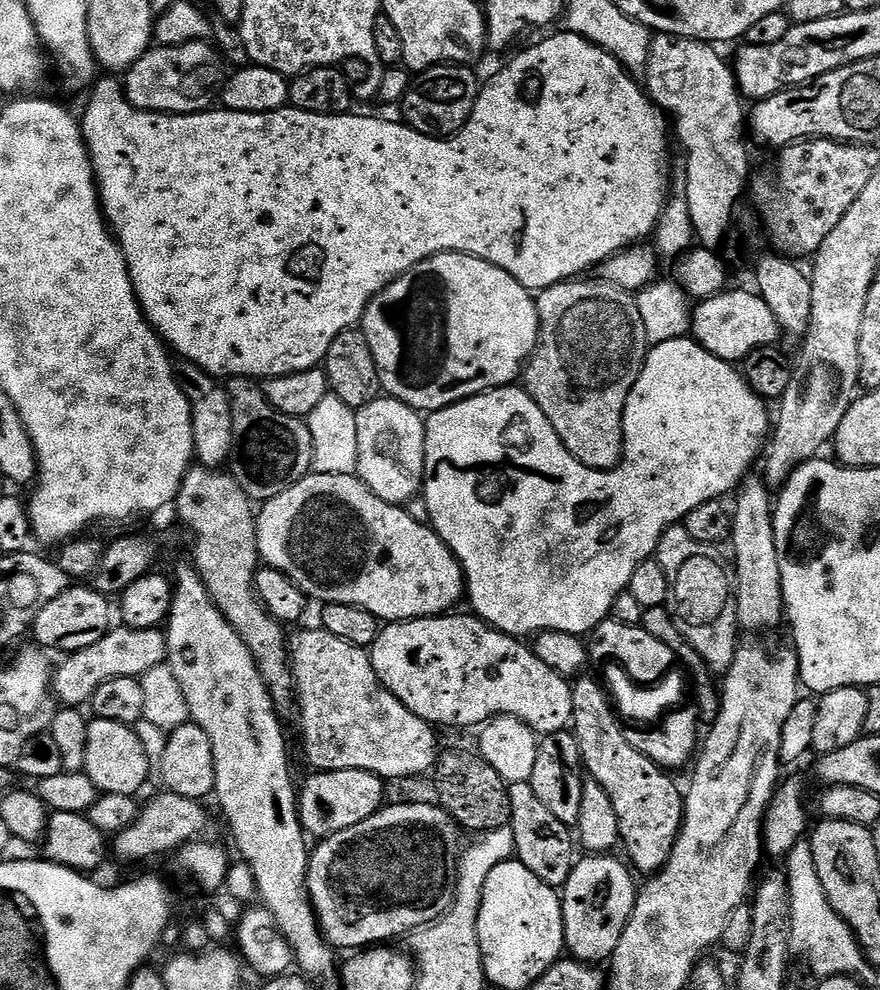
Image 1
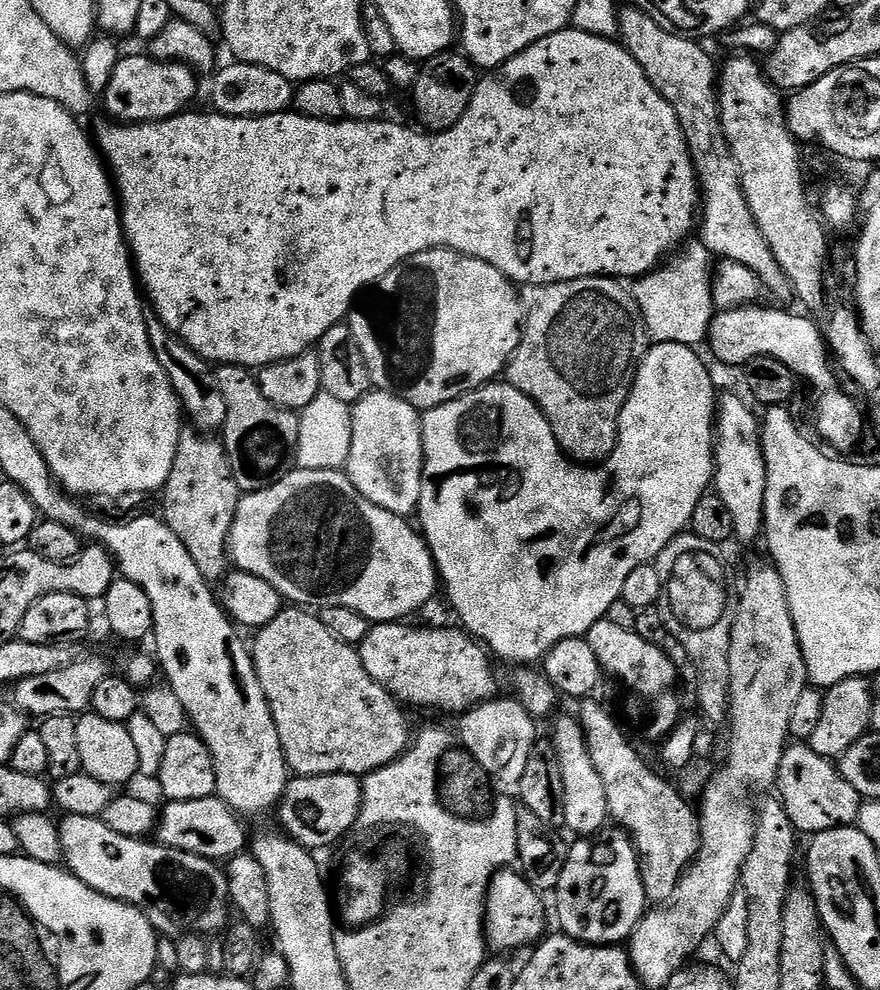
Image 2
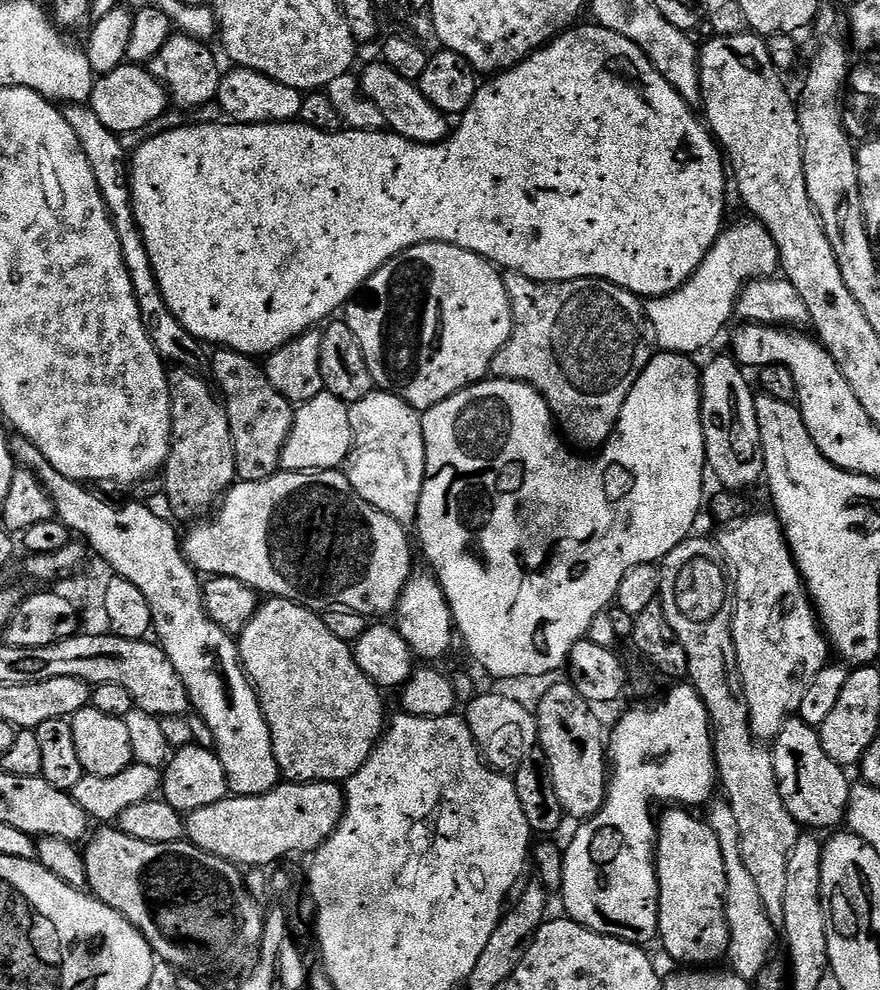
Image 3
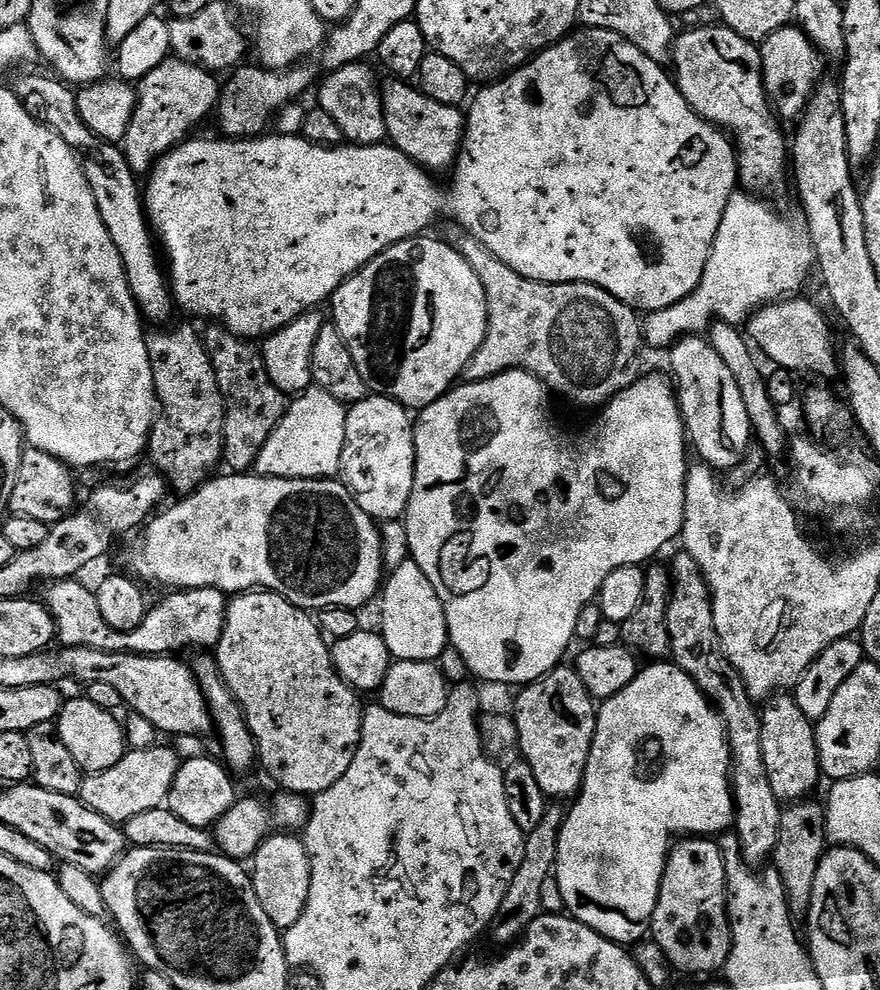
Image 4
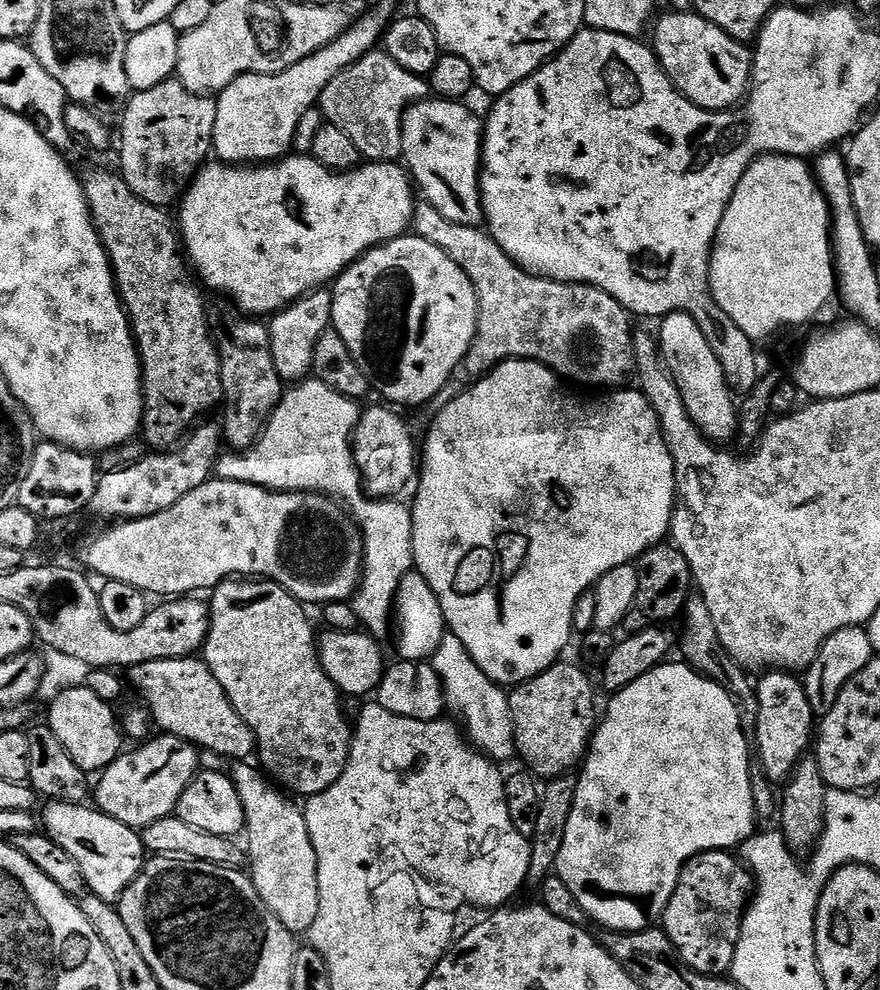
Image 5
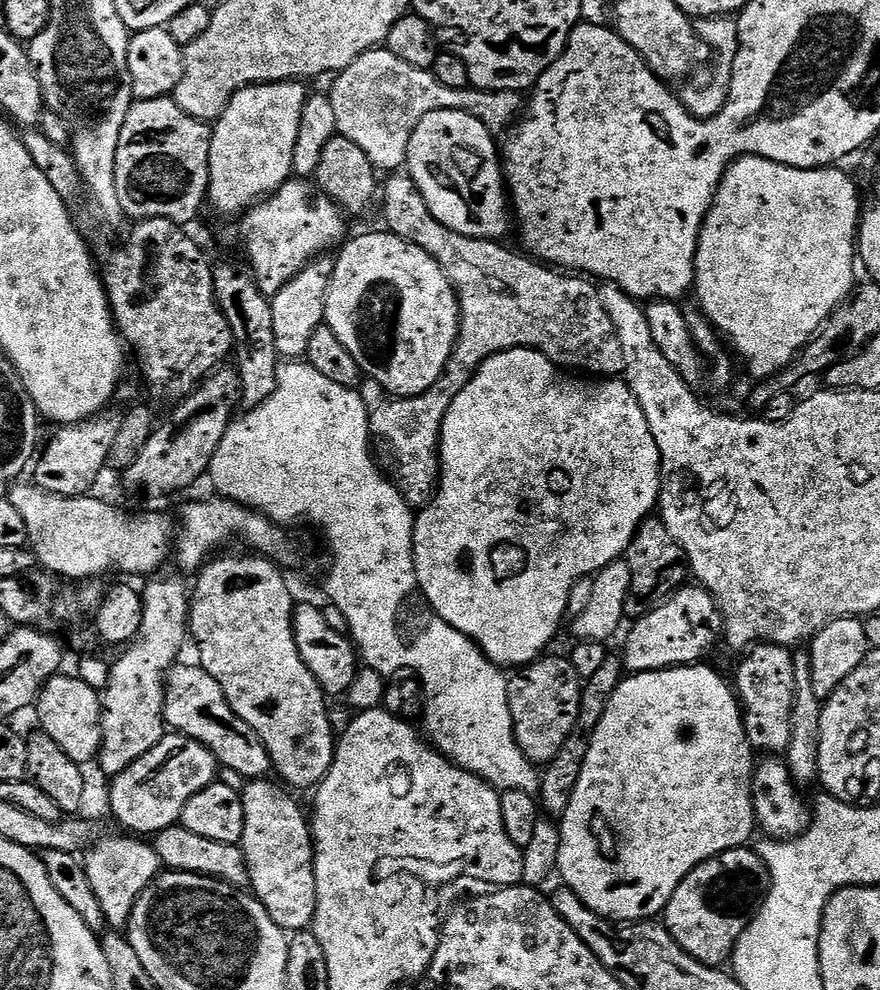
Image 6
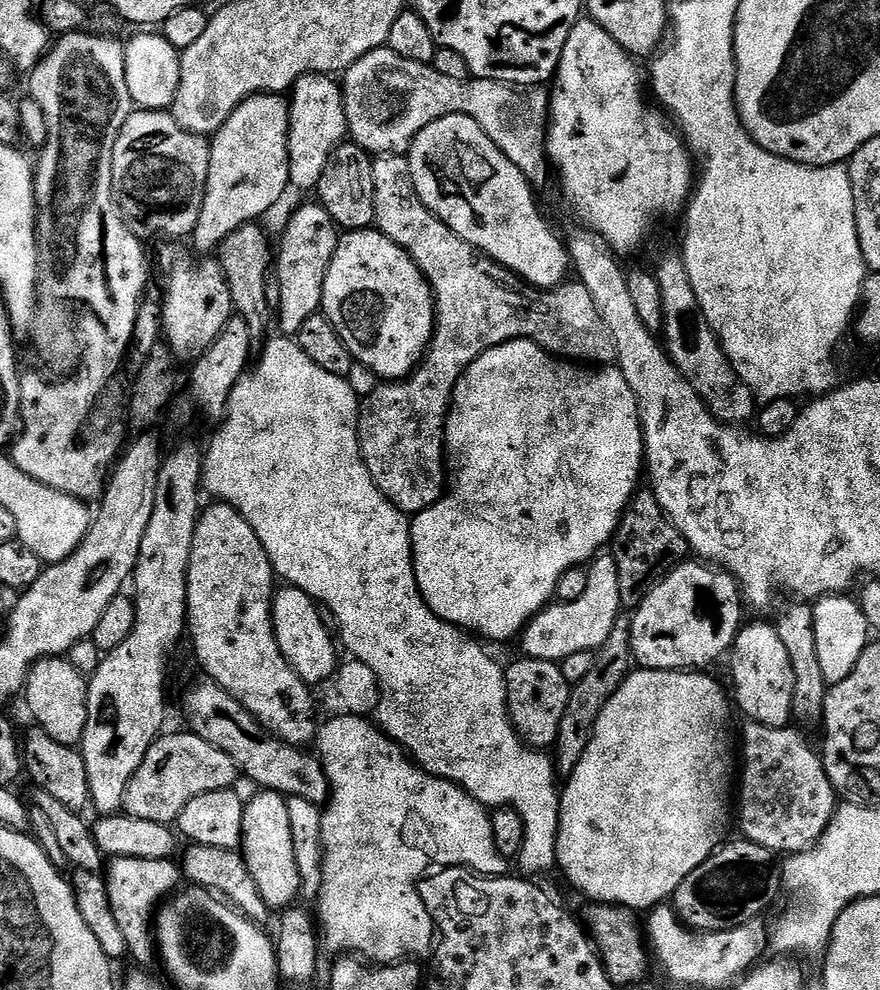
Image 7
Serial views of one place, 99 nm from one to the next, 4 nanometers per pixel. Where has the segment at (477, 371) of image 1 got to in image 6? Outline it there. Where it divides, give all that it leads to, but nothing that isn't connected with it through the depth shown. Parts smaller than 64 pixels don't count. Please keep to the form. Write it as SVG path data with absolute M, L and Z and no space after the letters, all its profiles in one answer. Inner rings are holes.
M390 231L368 232L350 240L339 249L340 256L335 257L324 319L330 330L338 334L338 342L354 354L354 362L358 362L361 373L367 379L369 376L377 380L389 397L422 394L438 382L456 345L460 329L460 303L456 301L456 291L436 259Z

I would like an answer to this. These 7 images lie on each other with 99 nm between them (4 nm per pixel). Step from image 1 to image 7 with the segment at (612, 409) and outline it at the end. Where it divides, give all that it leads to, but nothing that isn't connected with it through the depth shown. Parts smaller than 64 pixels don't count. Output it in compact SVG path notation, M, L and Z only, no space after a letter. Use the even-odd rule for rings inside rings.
M407 155L376 156L372 162L372 169L374 170L374 206L376 207L375 227L386 238L390 238L395 244L402 246L402 250L406 250L406 254L410 254L412 261L420 267L422 274L428 279L428 284L432 288L432 296L436 299L436 329L432 331L432 341L428 343L427 354L409 376L404 377L403 380L381 383L379 385L381 388L376 388L368 397L366 395L363 397L360 405L360 421L356 427L356 433L360 436L360 453L364 459L364 465L366 466L366 470L370 470L370 478L374 478L378 490L400 512L415 514L437 504L446 491L444 423L448 420L448 407L452 405L452 395L462 378L462 374L466 374L469 366L478 358L482 358L482 354L486 354L486 350L494 350L494 346L502 346L511 340L533 340L539 348L544 348L547 352L551 352L553 356L563 358L569 362L575 362L585 366L612 366L616 364L616 347L614 346L614 338L610 334L610 330L606 330L606 322L602 322L598 306L594 306L594 298L590 298L590 290L586 290L584 284L579 282L565 282L558 288L547 290L534 288L531 284L527 284L525 280L521 280L520 277L514 275L510 269L503 268L497 260L491 260L489 256L485 256L484 253L476 251L472 245L466 243L458 234L454 234L454 230L450 230L450 226L443 224L420 201L414 182L412 181L412 175L410 174L410 162L408 161Z

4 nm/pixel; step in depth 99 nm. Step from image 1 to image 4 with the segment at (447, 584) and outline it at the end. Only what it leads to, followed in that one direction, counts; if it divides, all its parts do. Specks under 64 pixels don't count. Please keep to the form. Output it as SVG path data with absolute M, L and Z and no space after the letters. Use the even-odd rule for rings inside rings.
M255 474L227 475L217 475L215 478L209 479L207 484L203 484L196 491L177 499L178 502L173 508L165 507L163 511L153 515L147 521L146 527L135 537L137 540L124 552L124 564L129 568L127 571L137 581L145 582L144 580L149 580L152 584L165 584L165 589L168 590L218 588L225 594L239 594L253 590L276 592L280 596L285 596L294 606L305 610L319 610L321 608L351 608L353 610L360 610L363 604L370 603L372 599L375 601L381 595L382 585L386 579L382 528L377 521L372 519L370 514L366 514L366 511L362 510L361 506L358 506L358 502L355 501L347 485L336 478L329 478L327 480L295 480L294 478L257 476Z

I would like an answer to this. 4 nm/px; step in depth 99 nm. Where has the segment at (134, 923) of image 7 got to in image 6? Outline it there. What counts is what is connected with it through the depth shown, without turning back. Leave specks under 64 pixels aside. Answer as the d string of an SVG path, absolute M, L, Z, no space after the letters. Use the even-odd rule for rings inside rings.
M140 838L128 839L132 840L97 839L82 856L84 869L86 870L86 878L90 878L90 886L98 898L98 903L102 905L104 923L112 930L127 929L128 919L132 913L132 908L138 902L138 898L142 894L142 890L146 890L146 886L150 886L150 882L155 878L155 876L160 875L162 871L160 859L158 858L158 854L151 843L145 842Z

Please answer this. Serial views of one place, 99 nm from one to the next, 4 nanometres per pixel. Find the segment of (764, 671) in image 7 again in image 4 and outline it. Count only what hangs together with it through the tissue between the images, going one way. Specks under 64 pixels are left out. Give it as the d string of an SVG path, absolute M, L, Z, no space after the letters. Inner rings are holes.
M776 694L763 705L762 758L766 762L766 774L774 794L781 802L799 802L811 797L822 781L820 755L816 745L816 729L813 721L802 714L795 695Z

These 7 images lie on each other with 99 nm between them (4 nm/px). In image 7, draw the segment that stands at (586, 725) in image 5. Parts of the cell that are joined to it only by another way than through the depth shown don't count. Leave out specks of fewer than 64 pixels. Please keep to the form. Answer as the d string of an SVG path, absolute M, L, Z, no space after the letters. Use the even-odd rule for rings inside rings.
M529 656L519 659L504 668L508 717L512 719L516 735L525 745L536 750L551 749L558 738L562 716L570 702L573 685L566 682L557 661L535 660Z

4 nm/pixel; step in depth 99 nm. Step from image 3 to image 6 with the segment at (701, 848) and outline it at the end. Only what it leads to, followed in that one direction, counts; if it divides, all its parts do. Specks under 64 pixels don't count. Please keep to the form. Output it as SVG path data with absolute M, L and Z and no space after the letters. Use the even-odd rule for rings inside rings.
M751 847L726 850L706 862L702 862L674 890L670 902L664 907L662 924L673 936L674 942L692 956L698 963L711 966L724 966L732 959L732 952L736 948L738 938L748 928L749 922L756 917L757 908L764 905L764 899L768 897L768 887L772 885L772 879L767 866L762 858Z

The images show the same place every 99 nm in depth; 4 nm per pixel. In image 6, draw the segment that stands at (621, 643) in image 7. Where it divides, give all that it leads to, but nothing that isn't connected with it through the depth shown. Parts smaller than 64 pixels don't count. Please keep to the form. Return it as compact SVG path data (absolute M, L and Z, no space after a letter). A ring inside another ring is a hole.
M609 654L605 665L594 674L593 678L585 681L581 687L580 708L578 722L575 723L574 730L570 732L570 737L562 746L562 750L543 769L540 780L540 790L538 793L538 804L541 811L552 820L558 820L563 816L570 798L573 797L574 786L577 785L578 775L582 770L582 762L585 761L586 753L589 749L590 738L594 730L601 721L602 714L609 704L609 699L613 696L614 690L620 684L624 674L623 659L616 654Z

